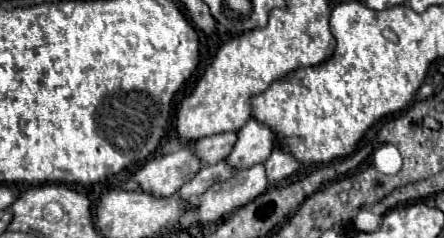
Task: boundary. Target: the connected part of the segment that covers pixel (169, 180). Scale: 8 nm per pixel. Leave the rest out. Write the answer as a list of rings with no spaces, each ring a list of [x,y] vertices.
[[[184,146],[178,152],[156,156],[148,160],[136,174],[134,180],[140,184],[142,190],[146,190],[152,196],[172,196],[186,184],[186,180],[192,180],[204,164],[200,158],[192,152],[190,146]]]

